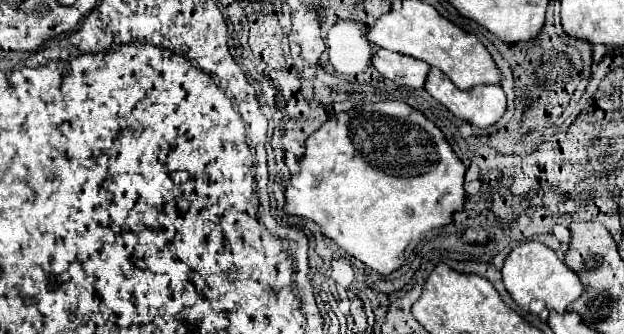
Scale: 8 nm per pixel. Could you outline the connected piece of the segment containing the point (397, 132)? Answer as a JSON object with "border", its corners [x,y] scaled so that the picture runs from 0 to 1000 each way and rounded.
{"border":[[[617,299],[617,305],[598,305],[598,311],[569,317],[569,323],[556,329],[556,335],[543,335],[534,353],[527,353],[511,389],[505,389],[489,419],[489,443],[492,449],[489,449],[486,473],[479,479],[479,509],[473,521],[466,521],[466,533],[457,551],[457,617],[454,617],[454,629],[460,641],[473,641],[473,647],[495,653],[495,659],[508,665],[514,695],[524,713],[540,725],[559,766],[579,778],[585,796],[604,808],[614,826],[623,826],[627,814],[633,814],[646,790],[646,754],[655,737],[655,725],[668,725],[681,695],[691,695],[694,683],[707,683],[707,677],[720,671],[723,647],[729,641],[729,629],[742,629],[742,605],[745,605],[742,533],[745,533],[745,509],[748,509],[745,491],[732,473],[732,461],[726,455],[723,431],[713,419],[710,395],[691,359],[684,359],[671,329],[652,317],[649,305]]]}

